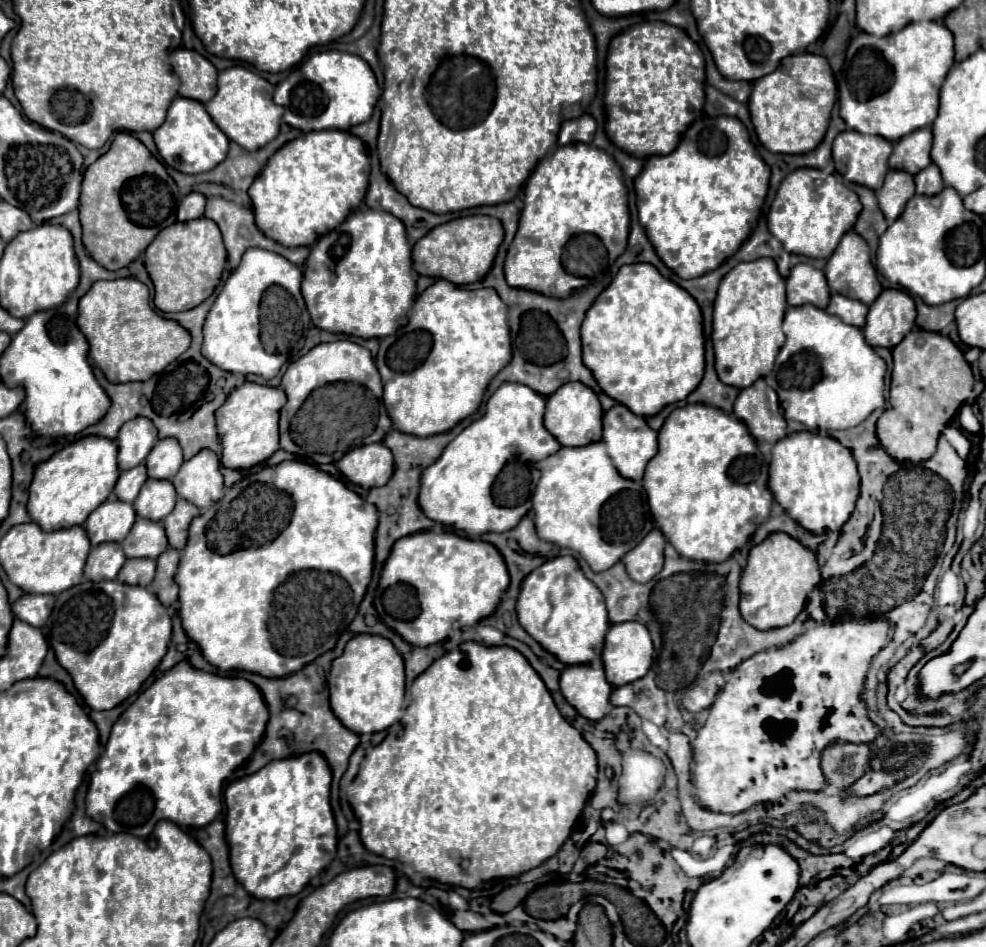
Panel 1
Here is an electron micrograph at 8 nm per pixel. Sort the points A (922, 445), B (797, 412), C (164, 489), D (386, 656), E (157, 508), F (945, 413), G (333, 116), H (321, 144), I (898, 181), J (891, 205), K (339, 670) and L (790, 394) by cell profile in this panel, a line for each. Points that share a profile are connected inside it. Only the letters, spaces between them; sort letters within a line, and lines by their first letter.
A F
B L
C E
D K
G
H
I J

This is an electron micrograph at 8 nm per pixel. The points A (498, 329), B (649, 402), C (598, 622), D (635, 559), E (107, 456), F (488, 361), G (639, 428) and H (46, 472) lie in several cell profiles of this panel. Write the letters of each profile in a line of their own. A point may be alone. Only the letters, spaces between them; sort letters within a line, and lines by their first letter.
A F
B
C
D
E H
G

